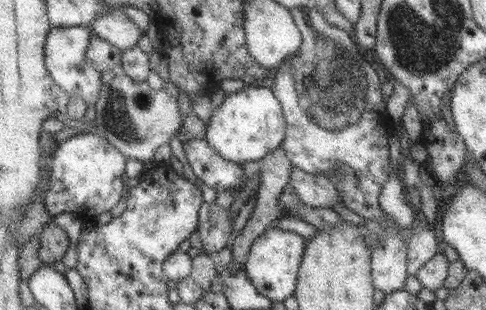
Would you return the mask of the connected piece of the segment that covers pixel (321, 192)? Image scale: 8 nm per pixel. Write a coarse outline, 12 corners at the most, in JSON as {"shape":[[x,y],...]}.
{"shape":[[291,167],[287,184],[309,207],[333,210],[339,192],[325,176]]}

